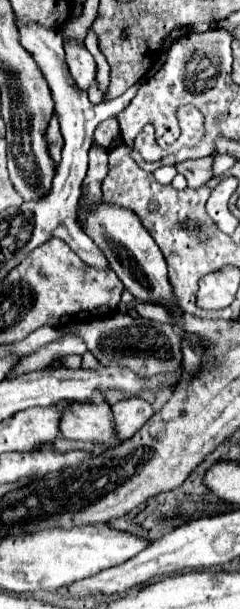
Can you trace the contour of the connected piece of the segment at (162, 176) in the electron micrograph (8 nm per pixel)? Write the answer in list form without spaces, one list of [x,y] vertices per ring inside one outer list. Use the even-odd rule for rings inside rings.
[[[160,167],[160,169],[154,171],[156,181],[162,183],[162,185],[168,185],[174,179],[174,175],[176,175],[176,167]]]

